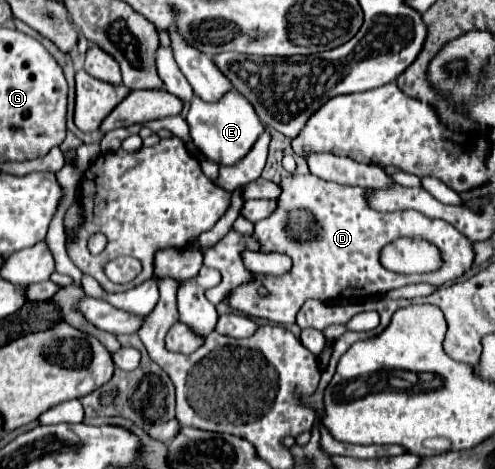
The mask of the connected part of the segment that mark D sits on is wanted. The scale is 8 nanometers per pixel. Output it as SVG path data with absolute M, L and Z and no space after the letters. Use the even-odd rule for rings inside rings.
M290 175L288 179L282 181L282 195L278 197L278 209L256 223L254 235L262 243L262 251L280 251L292 257L294 267L290 273L274 277L274 275L258 275L256 281L242 285L234 289L228 297L226 303L250 317L262 317L272 323L280 325L290 325L296 321L296 313L304 305L306 299L364 299L370 295L386 293L390 289L398 289L410 283L432 283L432 285L444 285L448 281L454 281L462 277L466 271L470 271L474 263L474 247L472 243L456 231L450 223L442 219L430 219L422 215L420 211L414 209L404 209L404 211L392 211L392 213L380 213L374 211L368 205L368 189L362 187L348 187L348 185L338 185L324 181L316 175ZM398 237L410 237L410 239L426 239L428 243L434 243L438 251L442 253L442 269L432 271L430 275L398 275L394 271L388 271L380 263L380 251L388 243L392 243ZM264 285L268 289L266 297L258 295L258 287Z

